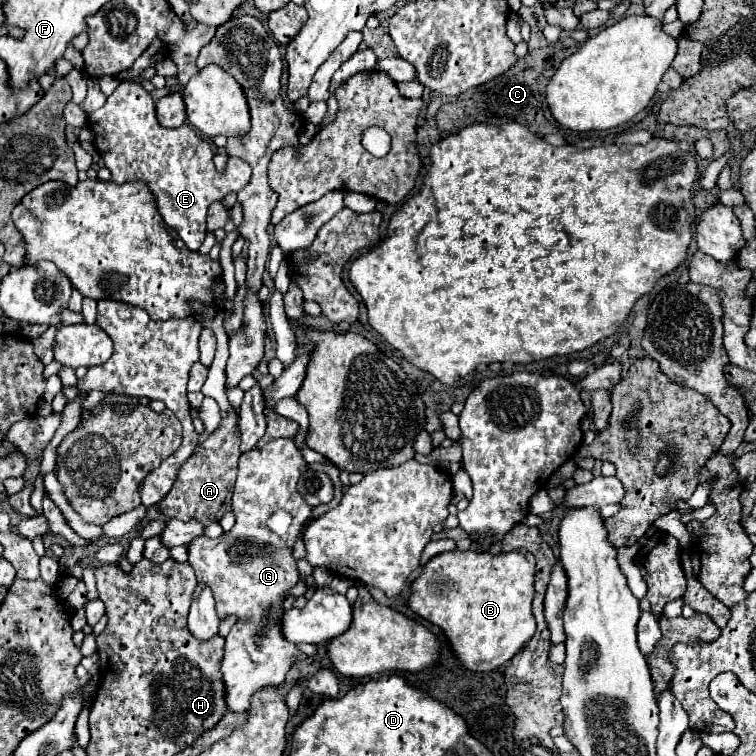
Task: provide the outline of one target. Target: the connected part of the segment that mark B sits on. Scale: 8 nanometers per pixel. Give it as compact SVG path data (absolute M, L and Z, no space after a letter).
M454 550L434 556L416 578L408 606L440 626L456 658L474 672L490 672L508 664L534 636L532 616L536 558L526 550L490 554Z

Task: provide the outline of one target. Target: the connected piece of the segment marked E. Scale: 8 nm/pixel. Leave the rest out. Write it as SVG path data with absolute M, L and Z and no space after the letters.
M120 82L116 92L108 96L106 104L88 114L90 128L94 132L94 146L100 152L104 166L112 172L112 180L116 184L140 180L148 184L152 194L156 196L158 210L166 224L170 224L178 236L184 240L188 250L198 250L204 236L206 236L206 212L208 206L216 200L222 200L228 192L240 192L251 178L251 167L240 158L229 157L223 172L218 172L214 166L214 152L206 140L198 136L194 128L164 128L156 118L156 102L150 92L146 92L140 84L134 82Z

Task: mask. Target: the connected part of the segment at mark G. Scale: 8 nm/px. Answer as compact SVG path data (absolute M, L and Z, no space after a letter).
M272 440L262 450L254 448L240 456L238 462L238 480L232 494L232 512L236 516L236 524L230 532L212 540L206 536L194 538L188 546L188 562L196 572L198 582L204 582L212 588L216 606L220 610L232 610L230 614L238 616L238 622L232 626L226 638L226 654L222 662L222 676L226 684L228 708L232 712L248 710L252 696L268 686L284 684L286 674L304 654L298 644L288 642L282 632L282 614L284 614L284 598L298 584L298 566L294 558L294 544L302 524L310 518L312 506L308 506L302 496L296 492L296 484L308 464L298 452L294 440Z

